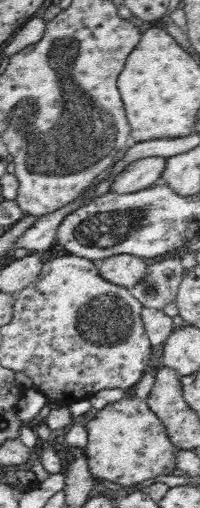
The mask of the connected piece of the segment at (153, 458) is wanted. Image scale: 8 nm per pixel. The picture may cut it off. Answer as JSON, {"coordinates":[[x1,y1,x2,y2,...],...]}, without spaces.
{"coordinates":[[131,394,102,407,87,421,86,428,89,468,98,481,135,486,160,475,171,476,176,469,178,448,169,440,163,422,151,411,145,399,137,395]]}

